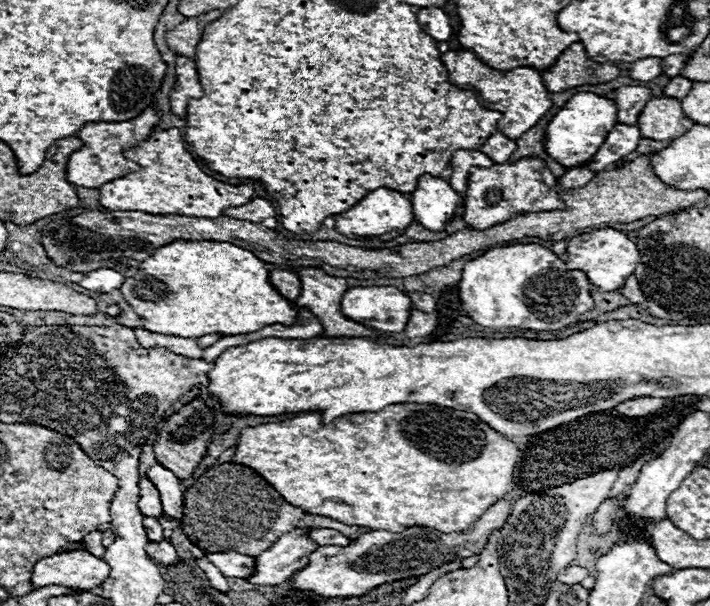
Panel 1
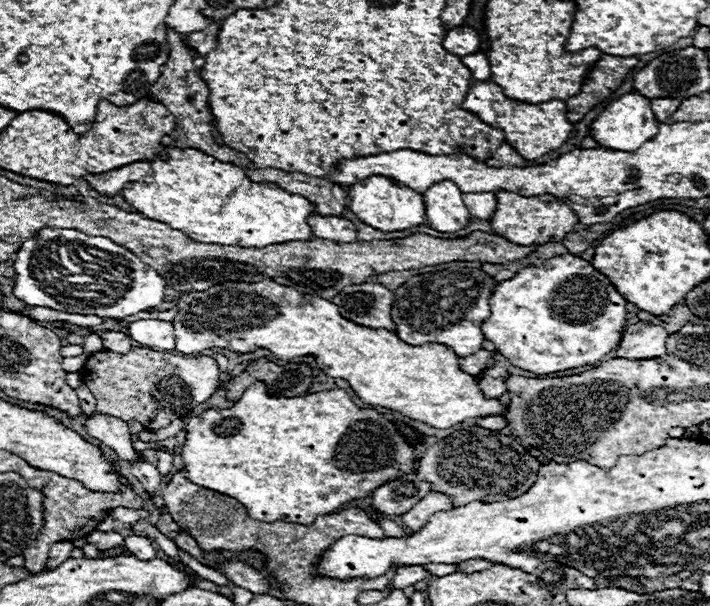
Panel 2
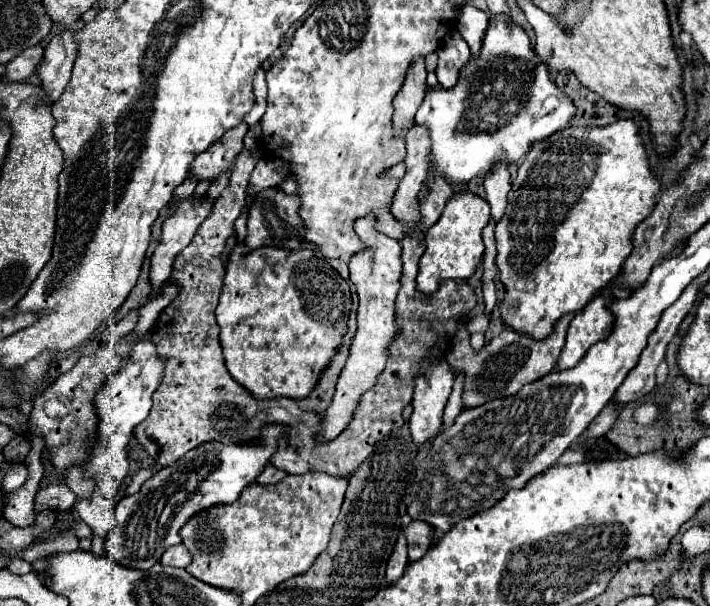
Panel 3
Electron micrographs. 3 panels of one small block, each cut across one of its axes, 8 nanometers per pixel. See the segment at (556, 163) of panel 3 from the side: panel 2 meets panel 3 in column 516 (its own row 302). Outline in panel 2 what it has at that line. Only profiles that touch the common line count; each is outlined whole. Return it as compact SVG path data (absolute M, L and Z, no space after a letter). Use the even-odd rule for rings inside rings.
M264 278L260 282L222 282L222 284L214 284L210 286L208 290L190 290L190 292L184 292L176 304L178 308L178 316L172 320L172 326L174 326L174 336L176 336L176 350L180 350L182 354L200 354L204 350L212 350L212 348L226 348L226 350L232 350L232 352L238 352L238 354L246 354L246 352L254 352L258 348L266 348L274 354L274 358L278 360L292 360L296 356L314 356L316 358L316 364L318 368L332 376L332 378L342 378L350 384L350 388L354 390L354 394L364 402L364 404L370 404L370 406L382 406L382 408L390 408L390 410L396 410L396 412L402 412L404 416L412 418L412 420L420 420L424 424L430 424L434 428L450 428L458 422L464 422L466 418L482 418L482 416L498 416L504 412L504 406L498 402L498 400L486 400L484 394L480 392L476 380L468 374L464 374L460 368L458 368L458 356L448 350L446 346L442 344L436 344L436 342L426 342L422 346L412 346L412 344L406 344L404 340L400 340L394 332L390 330L376 330L376 328L368 328L368 326L358 326L346 318L340 316L338 312L338 306L332 304L330 300L324 300L320 296L310 296L310 294L302 294L298 292L296 288L292 286L284 286L284 284L278 284L274 282L272 278Z

